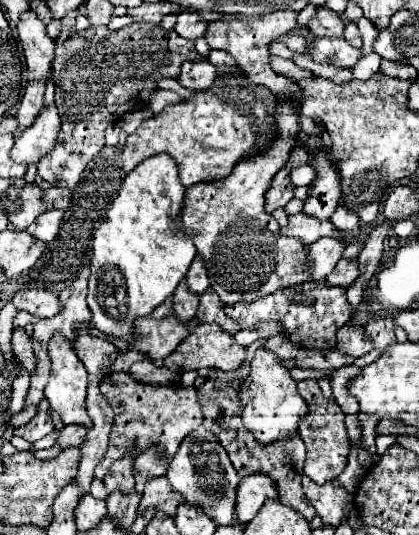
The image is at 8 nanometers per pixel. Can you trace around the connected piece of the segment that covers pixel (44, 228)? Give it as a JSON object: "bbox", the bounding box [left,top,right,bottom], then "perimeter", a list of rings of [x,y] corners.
{"bbox":[28,210,64,242],"perimeter":[[[48,210],[44,214],[40,214],[28,228],[28,232],[32,236],[38,236],[42,242],[52,242],[52,238],[58,234],[60,224],[62,224],[64,212],[62,210]]]}

